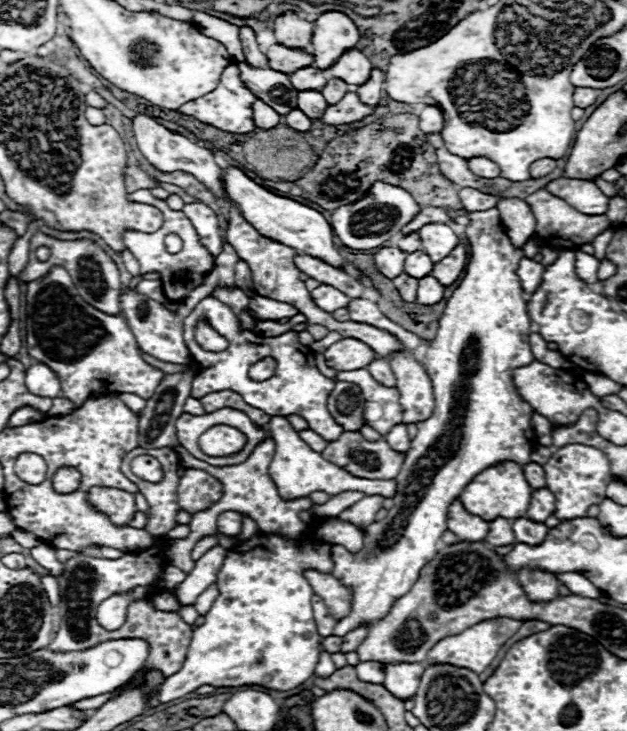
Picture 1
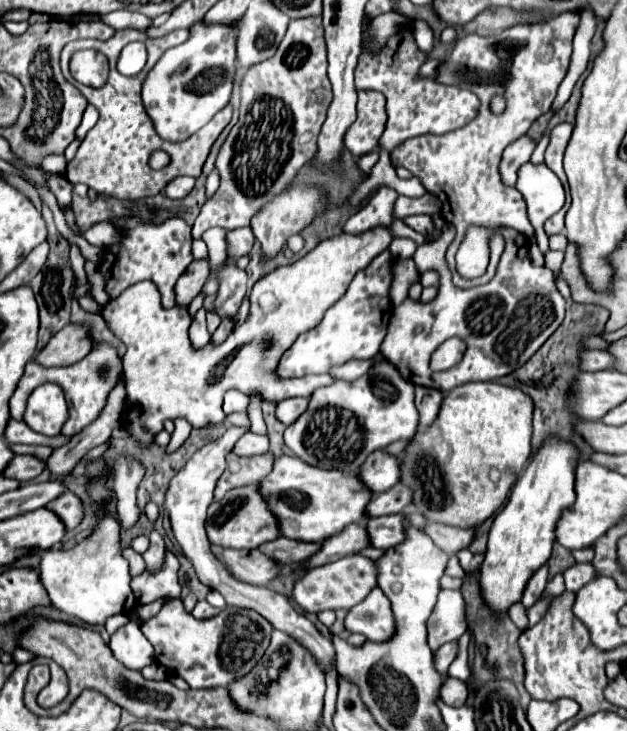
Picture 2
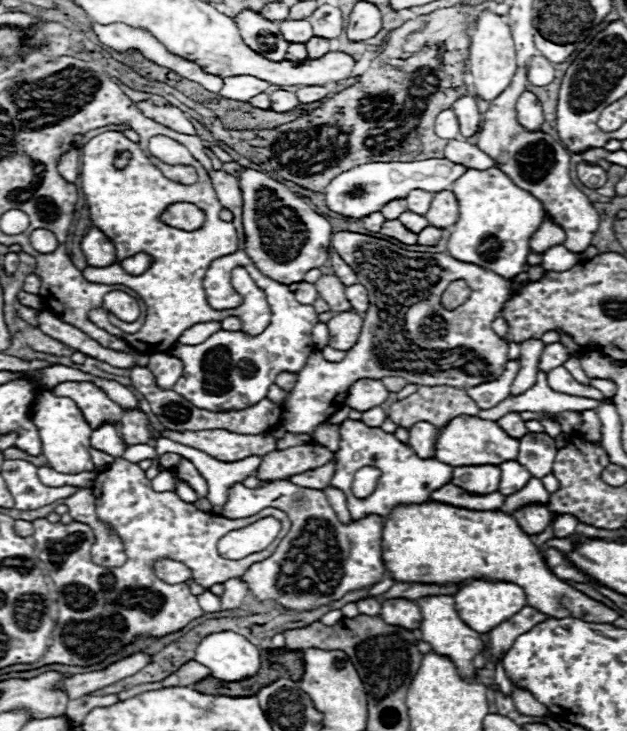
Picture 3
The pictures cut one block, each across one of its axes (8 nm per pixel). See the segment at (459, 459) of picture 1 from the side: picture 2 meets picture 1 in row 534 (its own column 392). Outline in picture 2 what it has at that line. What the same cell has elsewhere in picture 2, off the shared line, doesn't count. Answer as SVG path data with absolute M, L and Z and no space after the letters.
M382 360L378 362L378 366L374 366L374 370L370 370L370 374L364 374L354 382L338 380L332 382L330 386L314 390L306 412L286 428L284 440L286 446L310 466L326 470L336 468L346 474L354 474L368 458L368 454L372 454L374 450L382 450L396 440L408 440L410 436L416 434L416 430L418 430L418 410L414 406L414 384L406 382L392 364Z

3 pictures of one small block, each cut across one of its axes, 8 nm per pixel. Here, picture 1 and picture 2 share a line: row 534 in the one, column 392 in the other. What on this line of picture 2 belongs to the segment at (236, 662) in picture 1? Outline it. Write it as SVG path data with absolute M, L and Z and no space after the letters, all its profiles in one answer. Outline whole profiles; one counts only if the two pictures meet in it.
M384 250L364 270L360 270L354 276L346 294L326 310L322 322L316 328L300 334L300 338L282 356L280 368L278 368L278 374L282 378L324 374L328 372L328 368L348 362L352 358L366 360L378 354L392 316L392 302L388 292L392 284L394 260L396 258L390 254L390 250Z

